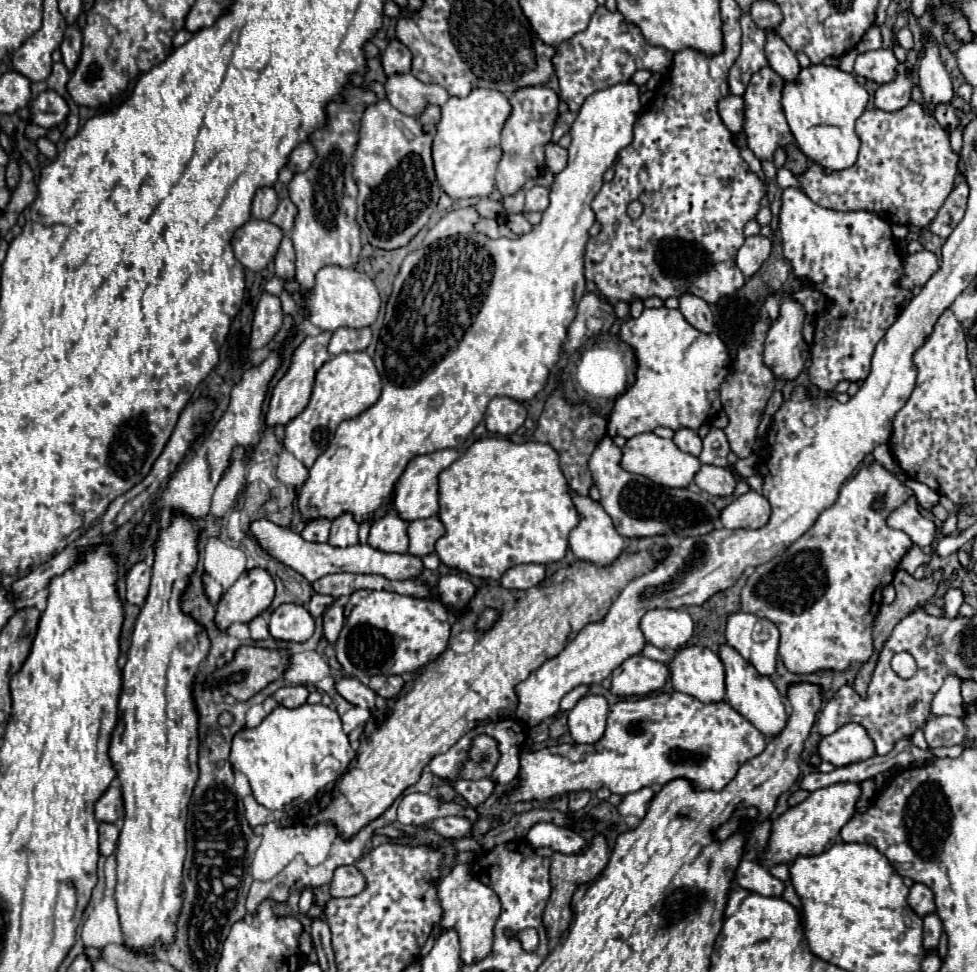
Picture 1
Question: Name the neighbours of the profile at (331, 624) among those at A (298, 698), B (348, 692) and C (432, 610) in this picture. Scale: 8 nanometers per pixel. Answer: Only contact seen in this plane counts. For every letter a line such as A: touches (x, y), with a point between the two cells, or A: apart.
A: apart
B: apart
C: touches (341, 629)

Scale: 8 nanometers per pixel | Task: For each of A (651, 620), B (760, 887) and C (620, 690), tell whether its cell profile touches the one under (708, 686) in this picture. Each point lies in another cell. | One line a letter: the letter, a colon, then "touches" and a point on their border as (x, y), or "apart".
A: touches (680, 647)
B: apart
C: touches (668, 672)

